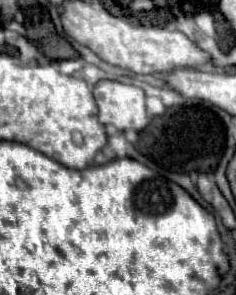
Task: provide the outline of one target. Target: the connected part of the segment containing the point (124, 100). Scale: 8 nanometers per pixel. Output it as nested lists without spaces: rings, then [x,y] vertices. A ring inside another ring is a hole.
[[[99,81],[93,95],[99,107],[99,123],[113,125],[117,131],[139,133],[147,127],[149,117],[159,117],[165,111],[165,105],[157,97],[147,97],[145,109],[143,89],[119,81]]]

